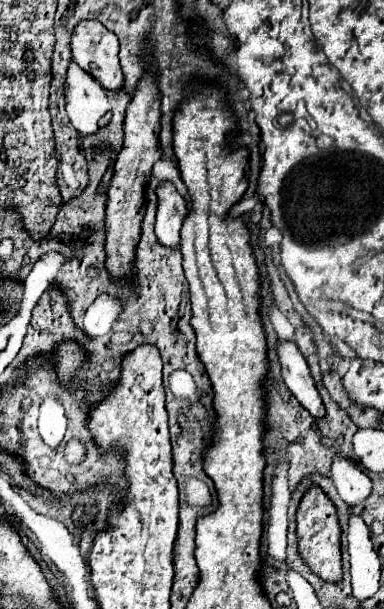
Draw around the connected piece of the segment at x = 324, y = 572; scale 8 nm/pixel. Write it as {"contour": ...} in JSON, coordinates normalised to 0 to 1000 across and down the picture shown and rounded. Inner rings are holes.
{"contour":[[[815,795],[784,828],[773,834],[773,897],[794,926],[846,956],[888,956],[893,952],[893,926],[888,926],[888,864],[878,851],[878,834],[857,821],[857,814]]]}

